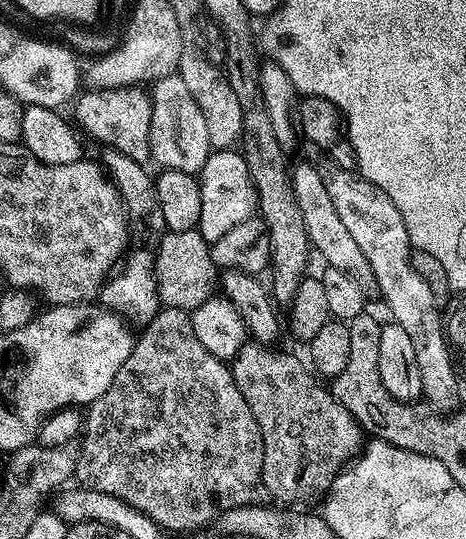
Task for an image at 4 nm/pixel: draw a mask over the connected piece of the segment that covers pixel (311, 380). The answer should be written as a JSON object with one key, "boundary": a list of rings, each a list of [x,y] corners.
{"boundary":[[[247,341],[231,361],[231,370],[263,437],[265,488],[282,504],[301,505],[304,499],[320,500],[346,464],[357,458],[363,447],[363,432],[355,417],[343,409],[332,390],[304,362],[285,351],[273,350],[277,349]]]}

